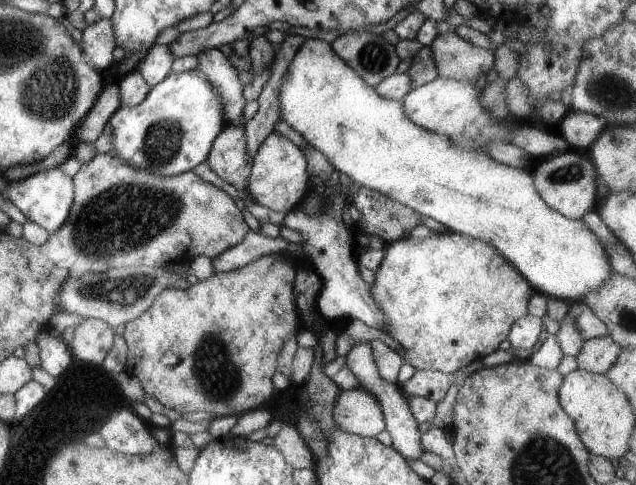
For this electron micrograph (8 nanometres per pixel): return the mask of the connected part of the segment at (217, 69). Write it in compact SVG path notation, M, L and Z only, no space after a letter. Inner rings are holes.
M210 48L198 54L197 58L200 62L198 72L201 72L220 94L220 102L224 106L222 110L224 110L225 126L244 125L244 108L247 102L243 96L243 86L236 68L219 48Z

